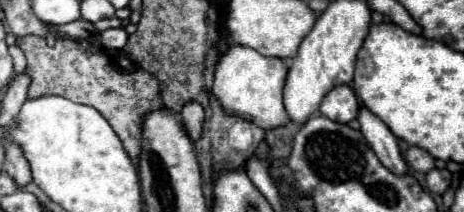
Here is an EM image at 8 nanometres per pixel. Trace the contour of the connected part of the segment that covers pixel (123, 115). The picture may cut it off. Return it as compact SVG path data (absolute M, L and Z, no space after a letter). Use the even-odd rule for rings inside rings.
M25 35L17 39L17 45L27 57L27 75L31 77L29 99L39 99L43 95L59 95L73 103L97 109L113 127L125 151L137 165L143 115L161 107L159 83L147 71L141 69L133 73L115 71L111 67L111 57L103 49L95 49L85 41L77 43L71 39L57 39L57 43L49 47L45 43L45 37Z

